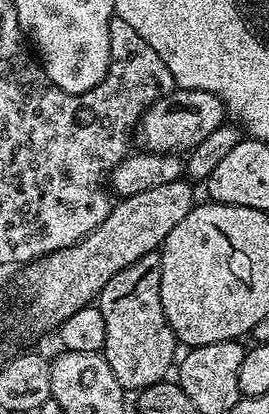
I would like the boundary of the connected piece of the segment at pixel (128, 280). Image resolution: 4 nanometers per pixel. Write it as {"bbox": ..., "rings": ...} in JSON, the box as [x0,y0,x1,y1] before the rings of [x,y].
{"bbox":[96,253,176,392],"rings":[[[161,253],[140,256],[140,260],[136,260],[136,264],[128,264],[124,272],[116,272],[96,299],[100,312],[104,312],[104,325],[108,332],[102,354],[108,368],[112,368],[112,376],[116,376],[126,392],[139,392],[163,381],[176,362],[176,339],[160,300],[161,267]]]}

